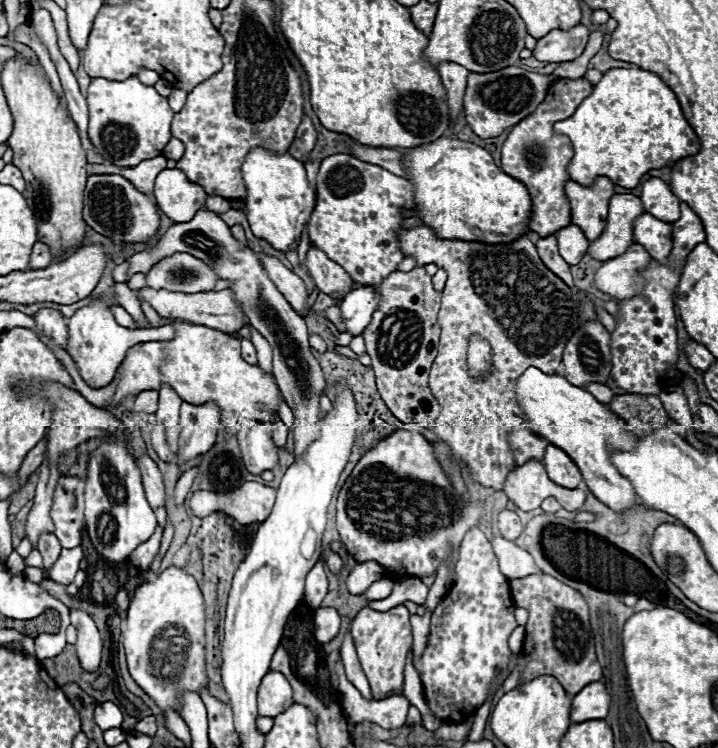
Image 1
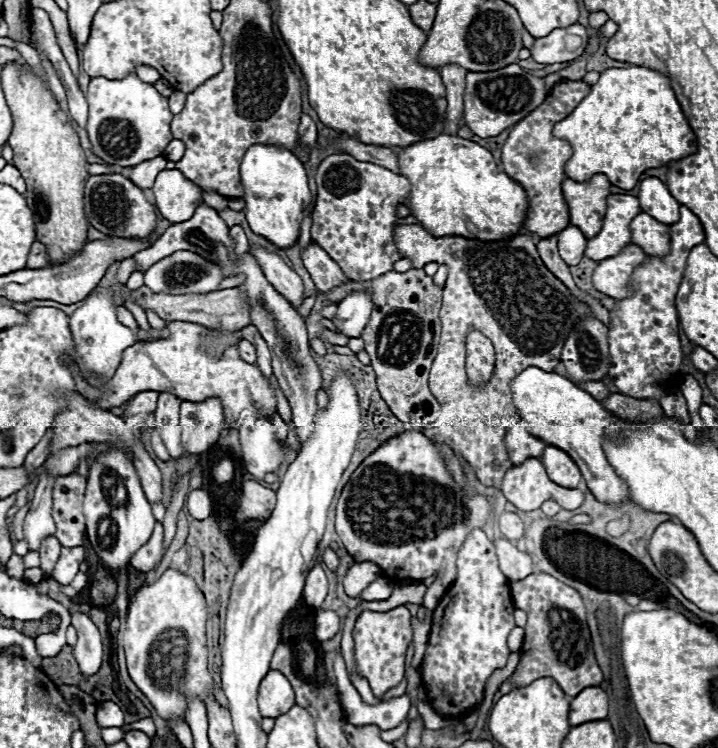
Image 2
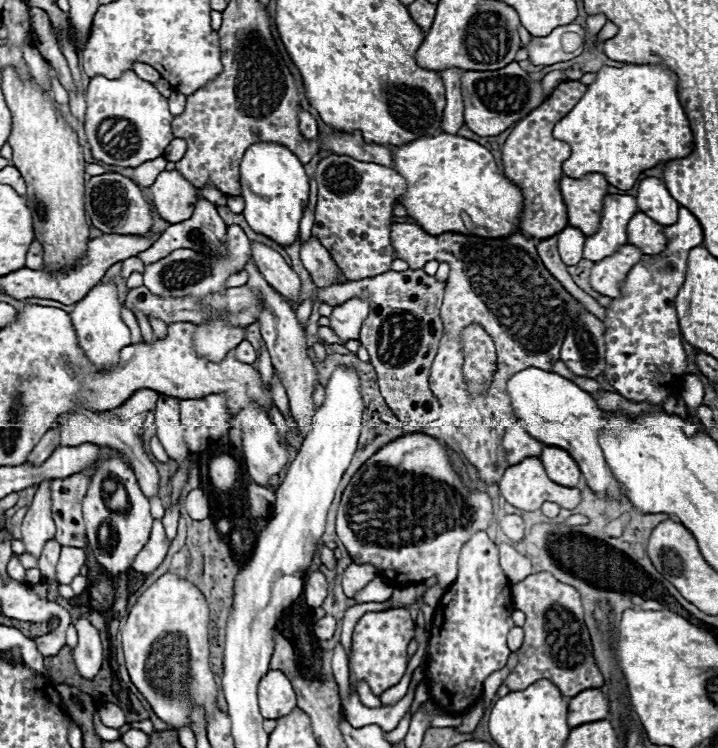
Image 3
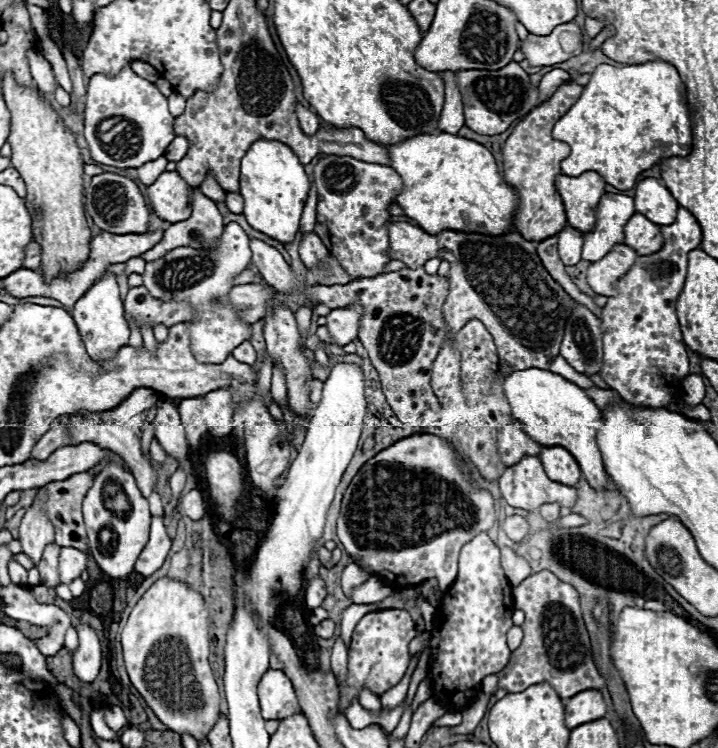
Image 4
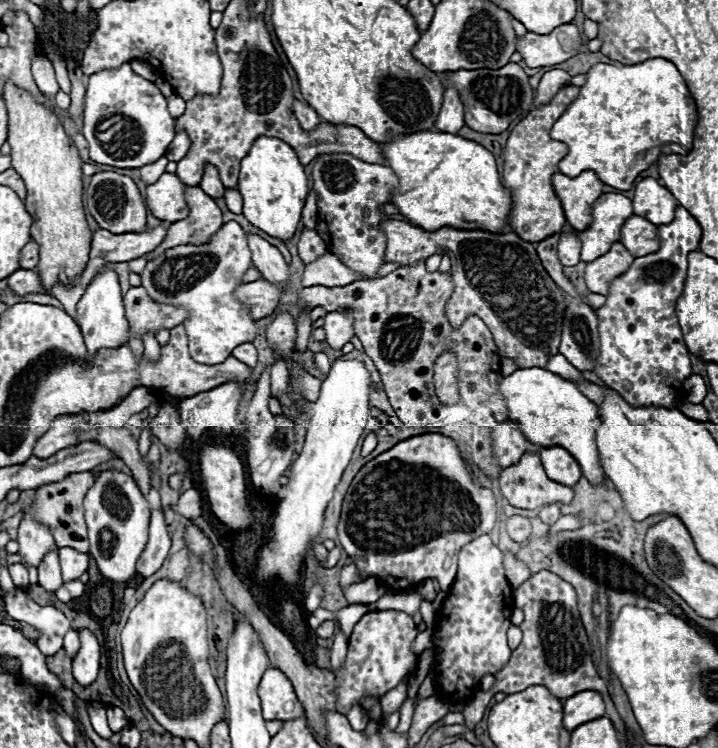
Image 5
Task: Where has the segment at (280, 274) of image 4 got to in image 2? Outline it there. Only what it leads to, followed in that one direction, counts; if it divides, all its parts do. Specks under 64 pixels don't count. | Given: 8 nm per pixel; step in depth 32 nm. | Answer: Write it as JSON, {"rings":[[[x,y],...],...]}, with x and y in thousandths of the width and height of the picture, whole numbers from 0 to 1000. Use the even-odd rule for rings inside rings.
{"rings":[[[351,332],[351,340],[357,345],[357,350],[362,353],[368,369],[373,372],[373,377],[409,409],[409,412],[418,412],[421,406],[421,390],[423,390],[423,382],[421,382],[421,374],[418,369],[398,356],[398,350],[382,340],[382,337],[373,337],[370,332]]]}

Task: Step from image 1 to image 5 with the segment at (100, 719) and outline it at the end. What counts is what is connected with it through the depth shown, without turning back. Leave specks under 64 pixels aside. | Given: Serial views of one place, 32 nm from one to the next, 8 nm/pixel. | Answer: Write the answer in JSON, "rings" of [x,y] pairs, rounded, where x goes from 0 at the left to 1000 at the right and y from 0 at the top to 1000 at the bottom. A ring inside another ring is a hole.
{"rings":[[[153,944],[153,947],[150,947],[150,968],[153,968],[153,973],[156,973],[159,979],[167,979],[167,976],[178,968],[178,963],[173,960],[173,952],[170,952],[167,947]]]}

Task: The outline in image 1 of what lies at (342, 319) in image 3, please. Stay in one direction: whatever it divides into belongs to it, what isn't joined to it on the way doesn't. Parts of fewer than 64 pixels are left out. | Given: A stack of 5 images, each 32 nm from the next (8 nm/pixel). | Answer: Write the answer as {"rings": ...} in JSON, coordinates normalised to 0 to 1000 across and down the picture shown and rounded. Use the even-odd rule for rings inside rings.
{"rings":[[[510,382],[510,385],[485,390],[474,404],[474,420],[482,430],[479,444],[485,444],[490,449],[501,449],[507,444],[507,439],[513,436],[524,409],[526,409],[526,398],[524,398],[521,385]]]}

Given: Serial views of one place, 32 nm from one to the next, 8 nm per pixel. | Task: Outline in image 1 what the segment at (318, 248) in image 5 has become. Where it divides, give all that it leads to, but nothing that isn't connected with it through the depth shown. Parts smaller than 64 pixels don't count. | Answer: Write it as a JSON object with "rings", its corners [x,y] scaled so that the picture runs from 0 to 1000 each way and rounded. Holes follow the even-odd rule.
{"rings":[[[432,329],[429,340],[426,340],[426,356],[429,356],[432,369],[437,372],[446,390],[451,390],[451,393],[468,393],[468,390],[482,393],[490,388],[493,374],[476,361],[476,356],[462,350],[448,334]]]}

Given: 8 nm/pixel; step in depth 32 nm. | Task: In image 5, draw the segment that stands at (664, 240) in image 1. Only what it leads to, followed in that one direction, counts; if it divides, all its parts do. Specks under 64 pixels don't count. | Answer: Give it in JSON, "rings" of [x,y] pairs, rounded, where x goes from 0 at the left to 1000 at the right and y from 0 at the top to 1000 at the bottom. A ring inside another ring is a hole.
{"rings":[[[877,289],[864,310],[864,324],[875,332],[883,345],[900,342],[908,334],[916,334],[914,302],[891,289]]]}

